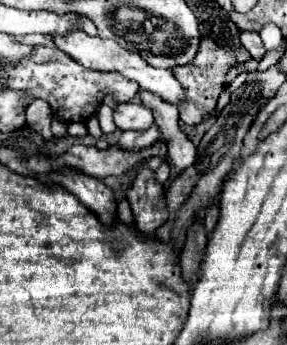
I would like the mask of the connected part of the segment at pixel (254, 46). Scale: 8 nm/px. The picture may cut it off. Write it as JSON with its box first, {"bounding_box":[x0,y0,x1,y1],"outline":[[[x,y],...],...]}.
{"bounding_box":[241,32,265,62],"outline":[[[241,32],[241,44],[249,50],[249,54],[259,62],[265,56],[265,46],[259,34],[249,34],[249,32]]]}

